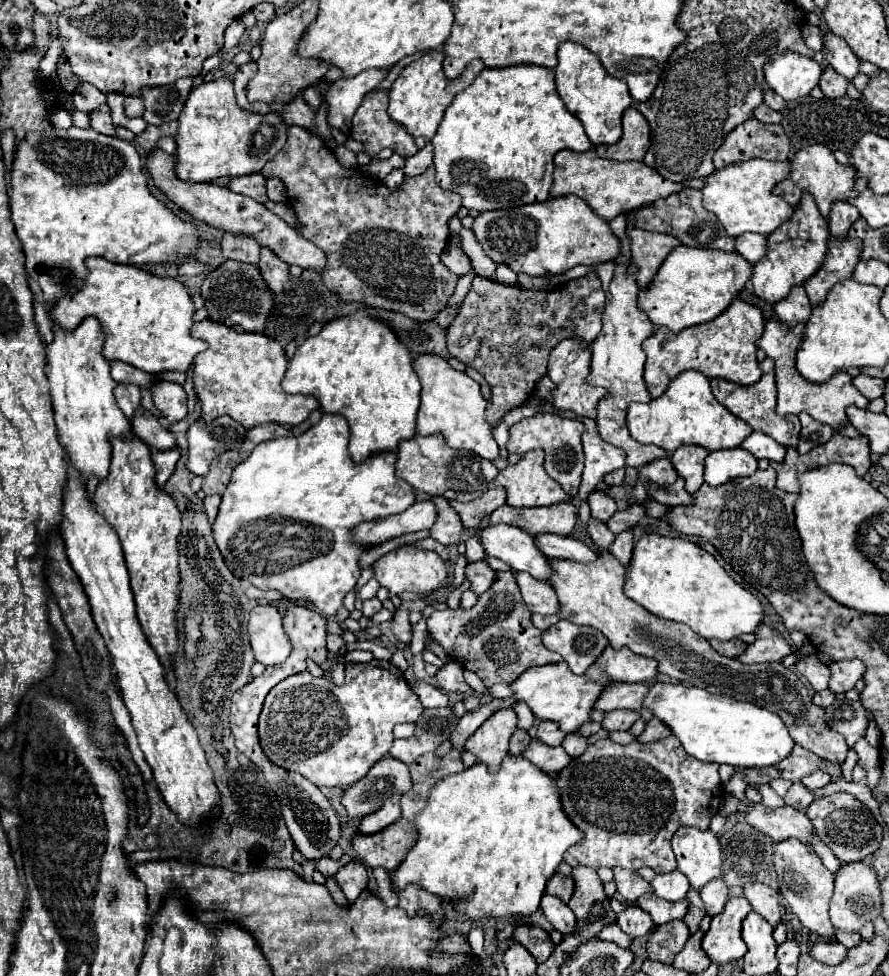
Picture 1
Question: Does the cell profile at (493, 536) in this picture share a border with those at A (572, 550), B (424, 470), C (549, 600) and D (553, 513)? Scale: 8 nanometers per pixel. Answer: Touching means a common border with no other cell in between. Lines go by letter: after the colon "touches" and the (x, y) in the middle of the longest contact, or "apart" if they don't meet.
A: touches (540, 550)
B: apart
C: touches (533, 576)
D: touches (512, 525)

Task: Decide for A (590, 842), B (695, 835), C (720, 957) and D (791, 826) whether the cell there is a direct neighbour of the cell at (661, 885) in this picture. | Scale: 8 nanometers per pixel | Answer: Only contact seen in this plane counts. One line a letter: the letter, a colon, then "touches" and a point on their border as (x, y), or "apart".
A: touches (667, 872)
B: touches (684, 875)
C: apart
D: apart

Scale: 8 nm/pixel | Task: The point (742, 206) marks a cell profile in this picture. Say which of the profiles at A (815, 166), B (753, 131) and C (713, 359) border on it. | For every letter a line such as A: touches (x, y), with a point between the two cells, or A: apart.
A: touches (781, 182)
B: touches (750, 159)
C: apart

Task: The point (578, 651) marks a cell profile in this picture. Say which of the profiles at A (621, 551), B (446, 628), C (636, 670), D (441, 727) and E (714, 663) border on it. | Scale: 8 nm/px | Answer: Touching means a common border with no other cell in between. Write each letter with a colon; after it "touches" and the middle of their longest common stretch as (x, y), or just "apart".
A: apart
B: touches (550, 649)
C: touches (587, 668)
D: apart
E: touches (587, 625)

